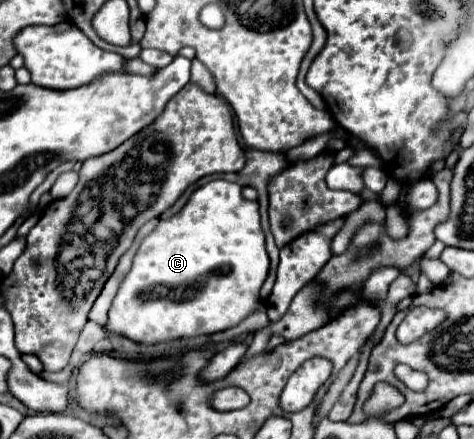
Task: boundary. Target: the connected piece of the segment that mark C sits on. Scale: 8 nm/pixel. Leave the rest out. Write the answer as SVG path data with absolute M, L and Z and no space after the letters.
M211 181L203 187L199 187L189 201L185 203L185 207L169 217L169 219L161 219L159 225L141 241L141 247L133 259L133 267L129 271L129 275L123 279L117 297L113 299L113 305L109 309L109 321L107 321L107 329L119 335L125 335L133 341L141 341L141 343L159 343L159 341L169 341L169 339L179 339L179 337L195 337L195 335L211 335L217 331L225 331L229 327L235 327L241 319L245 319L247 315L251 315L257 307L259 307L259 289L267 277L269 271L269 257L265 251L265 235L261 231L259 225L259 203L257 201L247 201L241 195L241 185L237 183L229 183L229 181Z

